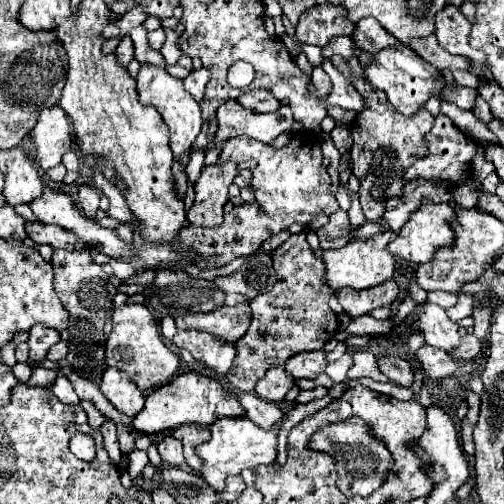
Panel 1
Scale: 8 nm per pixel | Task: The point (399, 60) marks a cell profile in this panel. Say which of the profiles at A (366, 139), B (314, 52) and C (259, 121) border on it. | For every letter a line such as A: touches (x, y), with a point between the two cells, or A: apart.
A: touches (389, 101)
B: apart
C: apart

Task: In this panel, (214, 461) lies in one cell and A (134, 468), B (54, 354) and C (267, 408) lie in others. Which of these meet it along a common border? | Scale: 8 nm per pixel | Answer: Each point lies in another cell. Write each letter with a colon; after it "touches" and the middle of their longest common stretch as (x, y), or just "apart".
A: apart
B: apart
C: touches (259, 424)

